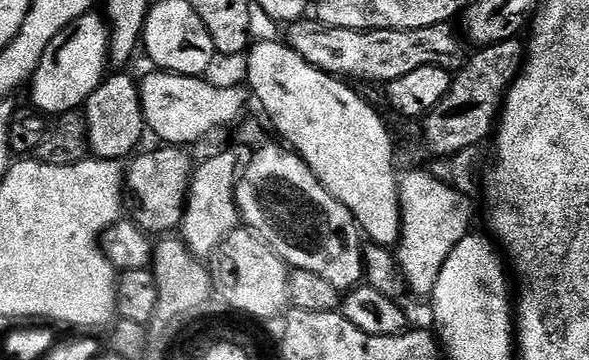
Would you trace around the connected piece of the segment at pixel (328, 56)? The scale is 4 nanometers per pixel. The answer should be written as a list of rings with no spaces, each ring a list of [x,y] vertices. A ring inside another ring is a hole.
[[[319,20],[306,21],[295,21],[287,27],[288,45],[310,64],[344,80],[361,78],[364,82],[387,84],[414,72],[414,68],[437,66],[449,72],[458,72],[466,61],[465,39],[455,29],[452,31],[453,27],[446,22],[430,28],[409,30],[351,30],[325,26]]]

